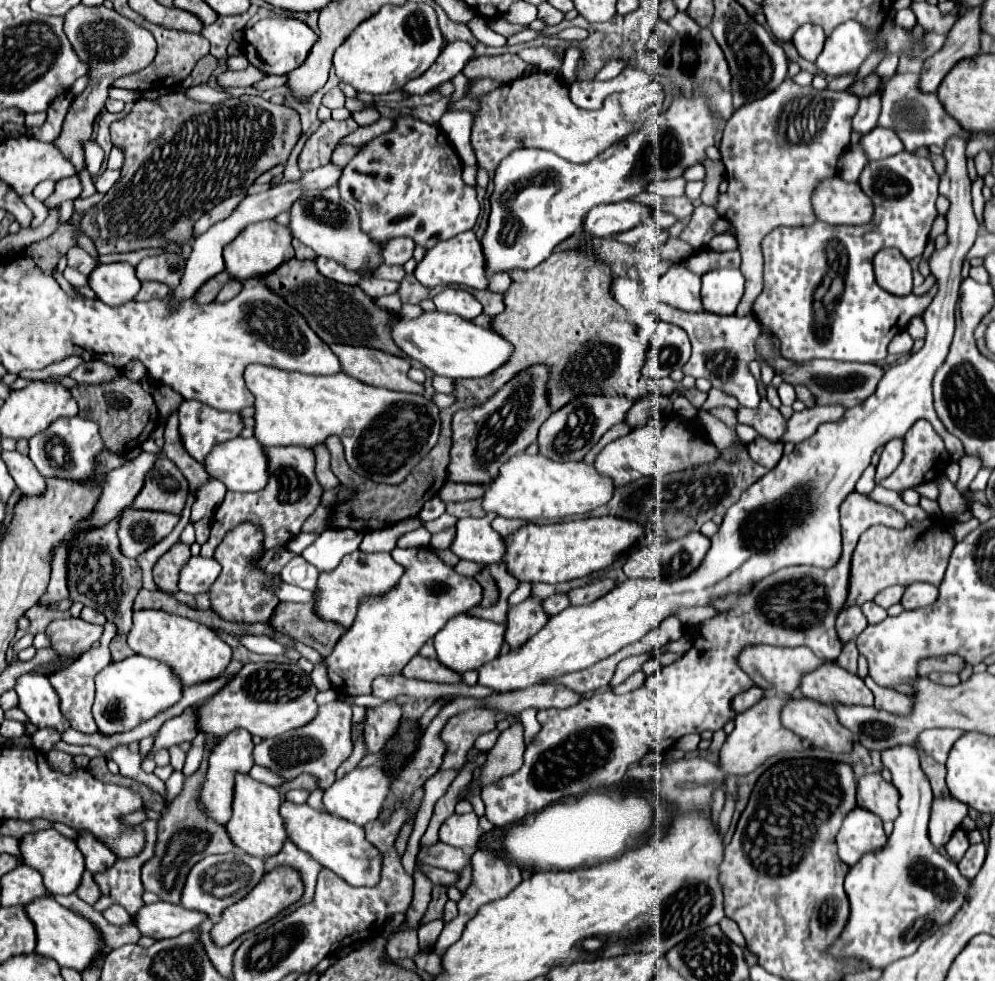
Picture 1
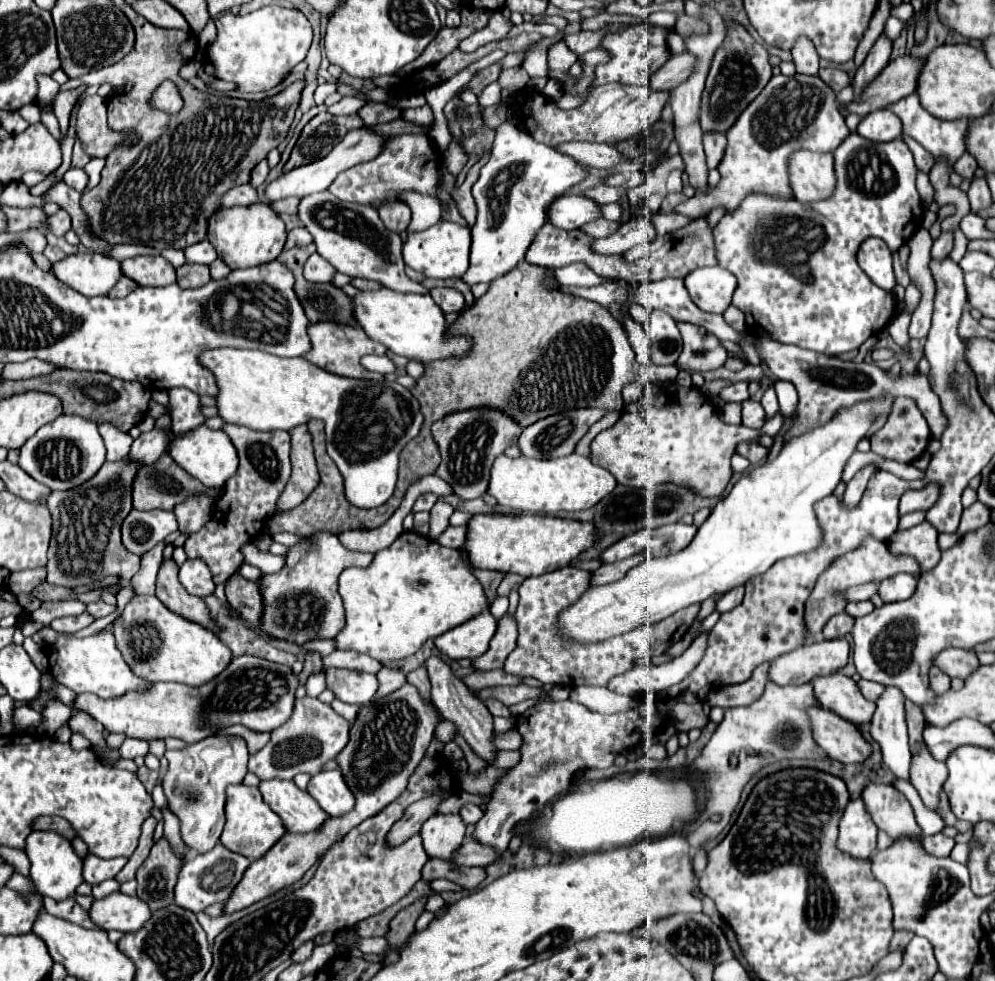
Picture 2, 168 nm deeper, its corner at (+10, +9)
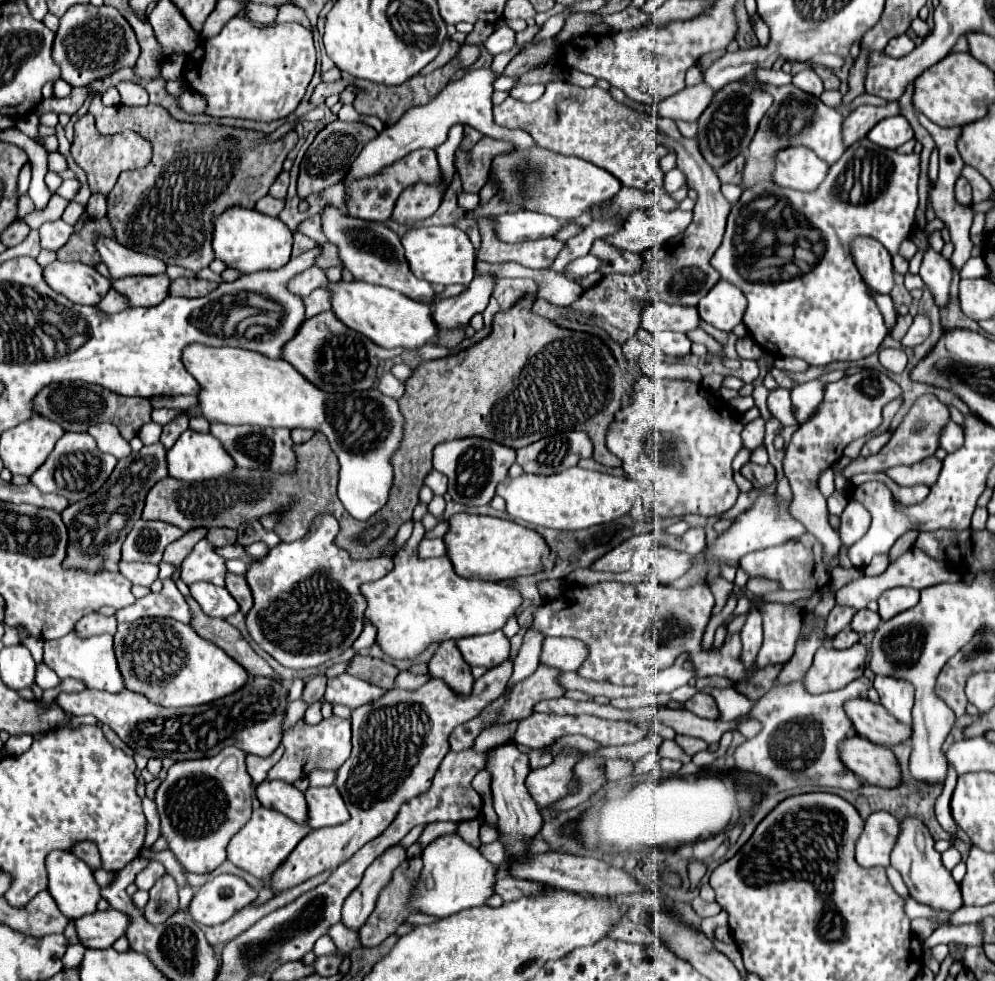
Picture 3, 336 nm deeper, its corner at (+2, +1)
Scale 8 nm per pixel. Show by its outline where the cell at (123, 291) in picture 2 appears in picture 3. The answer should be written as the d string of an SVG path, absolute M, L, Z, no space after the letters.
M110 289L102 299L100 303L96 305L100 311L104 313L118 313L122 309L126 309L126 299L122 299L122 295L118 295L118 291Z

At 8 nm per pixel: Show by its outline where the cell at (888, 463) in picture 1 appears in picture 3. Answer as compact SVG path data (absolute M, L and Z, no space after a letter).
M850 499L844 513L840 515L840 541L842 541L842 545L852 547L868 531L868 525L870 525L868 511L856 499Z

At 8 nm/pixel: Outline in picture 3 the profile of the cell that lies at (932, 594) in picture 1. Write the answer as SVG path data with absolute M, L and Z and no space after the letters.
M894 587L890 591L884 591L884 595L878 599L878 613L882 621L892 619L894 615L914 607L918 603L918 591L912 587Z

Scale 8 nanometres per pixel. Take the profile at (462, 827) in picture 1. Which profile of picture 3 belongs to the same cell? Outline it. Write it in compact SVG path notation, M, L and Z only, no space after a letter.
M446 835L446 839L430 843L430 847L422 851L422 861L424 867L410 895L410 907L418 913L444 919L462 909L486 905L486 901L494 895L498 867L486 861L478 849L462 841L460 835Z

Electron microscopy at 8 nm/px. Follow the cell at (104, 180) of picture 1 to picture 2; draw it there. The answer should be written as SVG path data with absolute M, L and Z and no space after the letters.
M68 169L64 173L64 181L70 183L70 187L74 187L76 191L84 191L88 185L88 175L84 169Z

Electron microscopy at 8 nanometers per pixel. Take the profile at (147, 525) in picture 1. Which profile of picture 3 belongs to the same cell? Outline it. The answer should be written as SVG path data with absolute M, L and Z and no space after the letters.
M138 519L132 531L122 543L124 561L142 561L142 563L160 563L166 545L180 539L184 533L180 527L162 521Z

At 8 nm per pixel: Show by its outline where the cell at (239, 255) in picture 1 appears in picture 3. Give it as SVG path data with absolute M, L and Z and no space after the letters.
M230 207L214 221L212 247L216 259L224 261L228 267L238 269L240 273L254 273L262 269L278 269L288 263L292 249L292 231L278 219L266 217L256 209Z

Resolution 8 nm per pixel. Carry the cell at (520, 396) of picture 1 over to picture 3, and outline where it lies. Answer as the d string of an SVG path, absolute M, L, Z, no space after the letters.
M454 439L440 443L434 449L434 469L444 473L448 477L448 493L454 501L476 507L476 505L488 505L492 497L496 495L496 487L506 479L510 465L514 463L514 449L502 447L494 441L484 439Z

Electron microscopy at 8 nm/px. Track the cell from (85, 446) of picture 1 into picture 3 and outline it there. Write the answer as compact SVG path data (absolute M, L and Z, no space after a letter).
M64 433L64 437L56 443L54 451L50 453L50 459L46 459L46 463L32 475L30 481L44 493L56 493L74 503L96 493L106 483L116 463L118 459L114 455L102 453L88 433Z

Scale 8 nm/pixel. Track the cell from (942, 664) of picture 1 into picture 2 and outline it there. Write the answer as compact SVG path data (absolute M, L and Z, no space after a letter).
M950 647L950 649L940 651L934 657L934 665L950 677L966 679L966 675L970 675L970 671L974 671L974 667L978 667L978 659L974 657L974 651Z

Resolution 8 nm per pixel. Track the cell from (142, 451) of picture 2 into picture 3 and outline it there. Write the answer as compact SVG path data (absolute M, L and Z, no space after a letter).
M182 411L174 421L170 421L170 423L166 423L164 427L162 427L162 437L160 437L160 443L162 445L166 445L166 449L170 449L174 443L176 443L176 439L188 429L188 413L186 411Z

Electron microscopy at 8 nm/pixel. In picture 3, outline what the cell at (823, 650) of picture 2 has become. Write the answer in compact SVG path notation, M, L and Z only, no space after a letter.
M856 643L854 647L850 649L834 649L834 647L820 647L814 655L814 663L812 667L808 669L806 677L804 677L804 685L810 693L824 693L824 691L834 691L834 689L842 689L846 687L850 681L858 679L864 675L864 669L866 669L866 663L868 663L868 649L862 645L862 643Z

